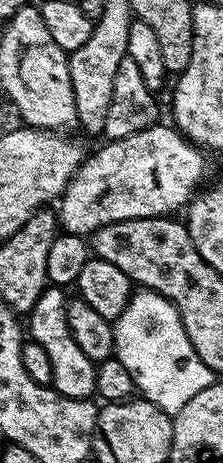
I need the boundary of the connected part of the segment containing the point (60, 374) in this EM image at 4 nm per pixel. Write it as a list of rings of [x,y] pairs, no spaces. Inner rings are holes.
[[[56,286],[45,287],[43,294],[34,302],[31,312],[26,316],[26,328],[30,331],[30,338],[46,350],[48,365],[52,371],[51,387],[57,392],[70,398],[87,400],[96,391],[96,372],[94,361],[86,358],[82,350],[78,350],[78,342],[70,334],[68,319],[64,313],[66,307],[66,296],[63,296],[61,289]],[[28,320],[28,324],[27,324]]]

